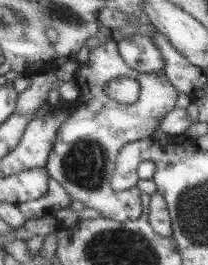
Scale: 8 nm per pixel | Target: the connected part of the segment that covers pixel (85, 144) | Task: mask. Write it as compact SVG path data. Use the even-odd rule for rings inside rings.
M109 38L107 42L90 49L88 60L84 63L79 63L79 70L77 70L77 76L74 78L81 89L81 96L74 102L75 108L59 127L57 138L53 148L51 148L51 152L49 152L48 162L45 167L49 172L52 184L62 187L71 201L81 202L86 208L101 211L103 218L108 220L128 222L129 220L138 220L141 217L142 193L137 188L122 192L113 190L111 180L116 170L116 158L121 148L127 143L149 138L155 132L157 125L159 125L159 120L177 106L178 92L162 71L161 74L155 74L155 86L151 86L151 76L149 78L145 76L143 80L139 80L139 82L143 82L143 86L141 86L141 96L135 103L119 103L119 101L111 99L105 93L105 84L115 80L115 78L119 78L119 76L127 76L127 78L135 78L135 80L143 78L139 71L133 70L123 60L123 57L119 55L117 40Z

